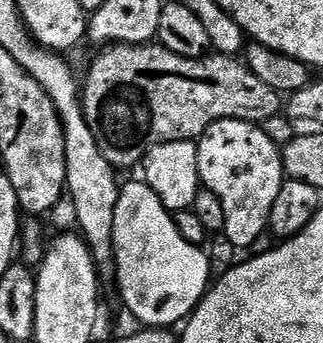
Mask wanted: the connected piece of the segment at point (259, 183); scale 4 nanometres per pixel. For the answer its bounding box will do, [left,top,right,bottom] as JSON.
[197,121,286,249]

